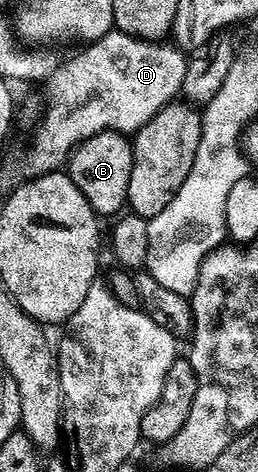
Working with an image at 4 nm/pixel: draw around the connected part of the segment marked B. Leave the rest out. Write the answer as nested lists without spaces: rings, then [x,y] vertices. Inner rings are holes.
[[[103,131],[82,141],[68,157],[66,173],[78,185],[82,197],[90,201],[97,216],[116,217],[125,210],[130,189],[132,168],[132,144],[127,134],[118,131]]]

